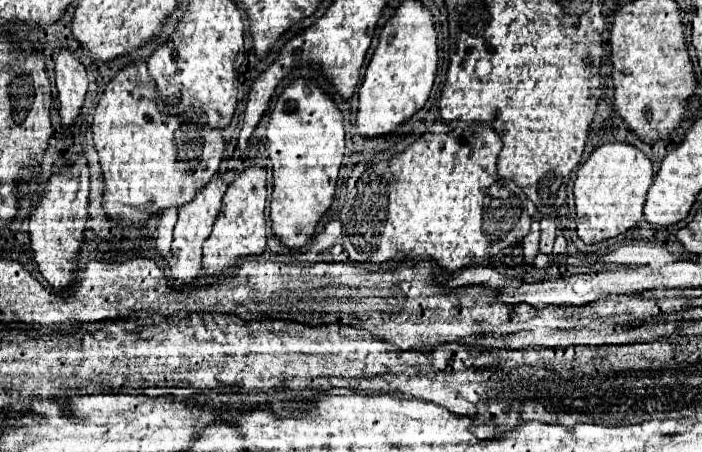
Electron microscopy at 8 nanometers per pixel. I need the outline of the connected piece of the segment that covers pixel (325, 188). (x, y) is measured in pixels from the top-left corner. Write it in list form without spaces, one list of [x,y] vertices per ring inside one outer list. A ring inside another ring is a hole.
[[[298,77],[288,87],[284,87],[276,99],[276,107],[272,109],[268,121],[268,141],[268,153],[274,171],[274,191],[270,199],[272,233],[288,247],[302,247],[314,235],[316,223],[328,211],[334,197],[338,169],[344,157],[344,113],[314,79]]]

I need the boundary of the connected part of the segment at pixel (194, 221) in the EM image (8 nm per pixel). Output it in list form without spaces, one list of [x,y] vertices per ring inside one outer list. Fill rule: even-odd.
[[[216,173],[198,193],[192,201],[184,203],[178,207],[178,223],[174,227],[174,241],[172,241],[172,255],[170,255],[170,269],[172,277],[176,279],[176,285],[186,285],[192,283],[196,277],[200,277],[200,267],[202,267],[202,243],[210,235],[214,217],[218,215],[222,193],[226,191],[226,183],[220,173]]]

